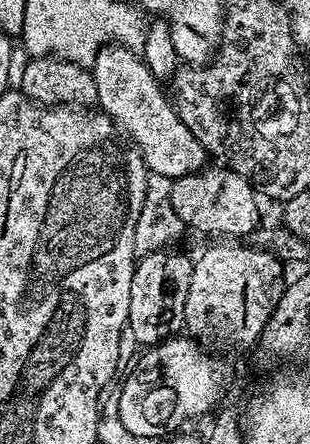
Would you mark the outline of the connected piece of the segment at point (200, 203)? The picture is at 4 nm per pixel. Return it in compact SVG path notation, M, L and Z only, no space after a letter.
M224 165L206 166L193 175L172 180L171 205L186 228L206 231L213 237L248 237L259 225L257 219L258 192L248 179Z

